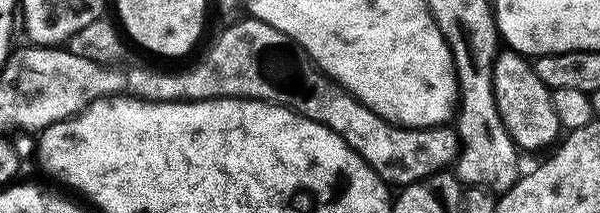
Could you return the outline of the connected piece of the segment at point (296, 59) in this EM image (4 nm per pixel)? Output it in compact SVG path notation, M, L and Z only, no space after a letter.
M243 19L227 24L211 47L191 69L183 73L149 73L138 69L130 77L129 92L143 101L212 101L215 97L247 97L250 101L268 101L272 105L285 105L295 109L300 115L336 131L340 139L348 143L364 160L372 166L374 173L394 187L414 185L428 177L441 173L458 160L460 142L457 132L450 127L432 129L408 129L404 125L393 125L385 121L376 111L360 103L347 89L342 88L326 76L310 57L288 35L276 31L263 21Z

